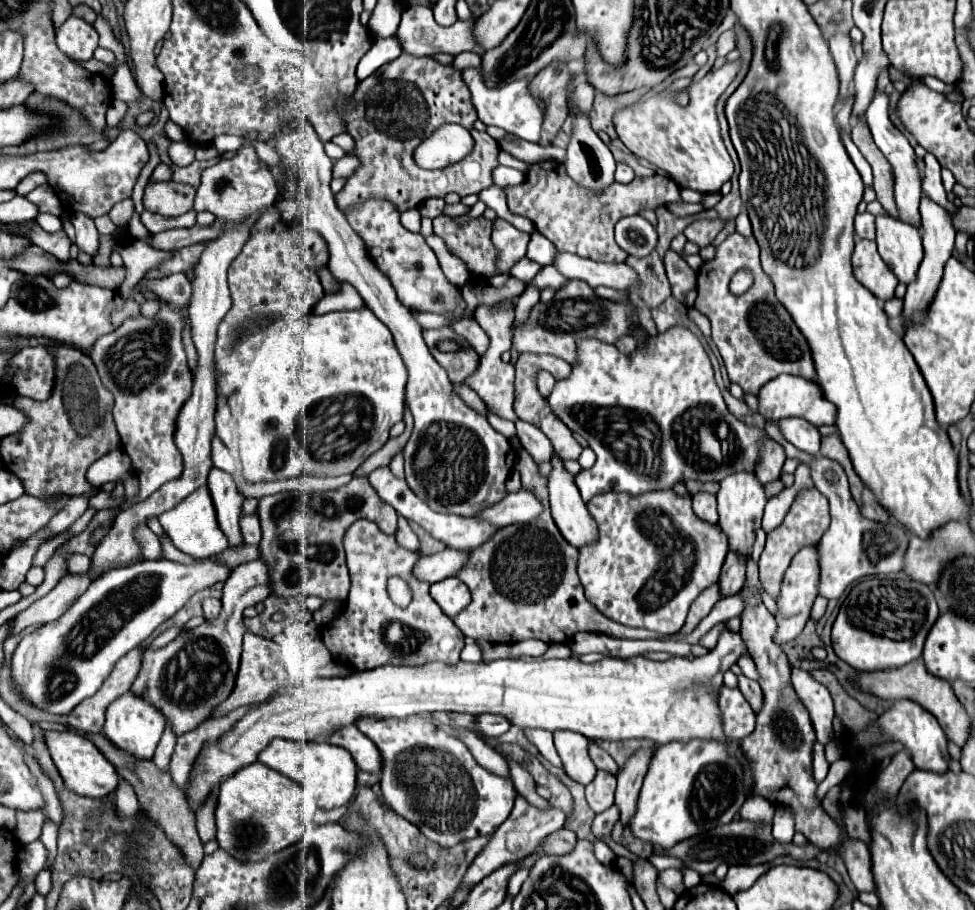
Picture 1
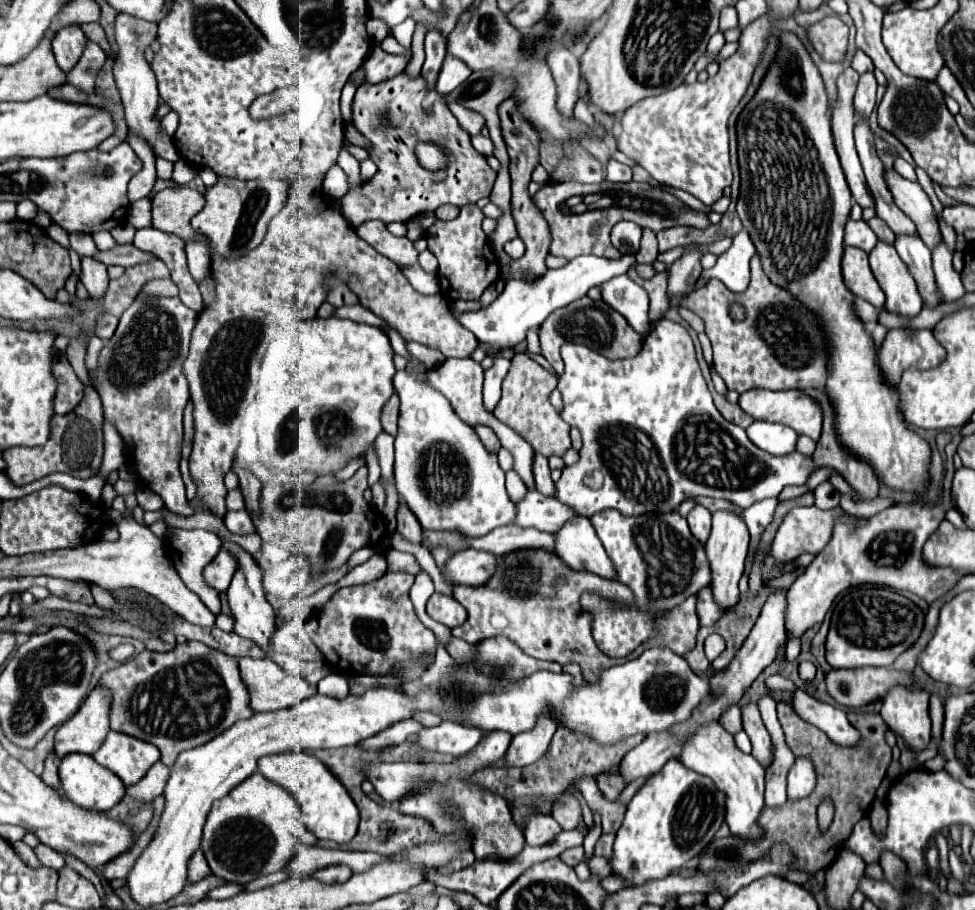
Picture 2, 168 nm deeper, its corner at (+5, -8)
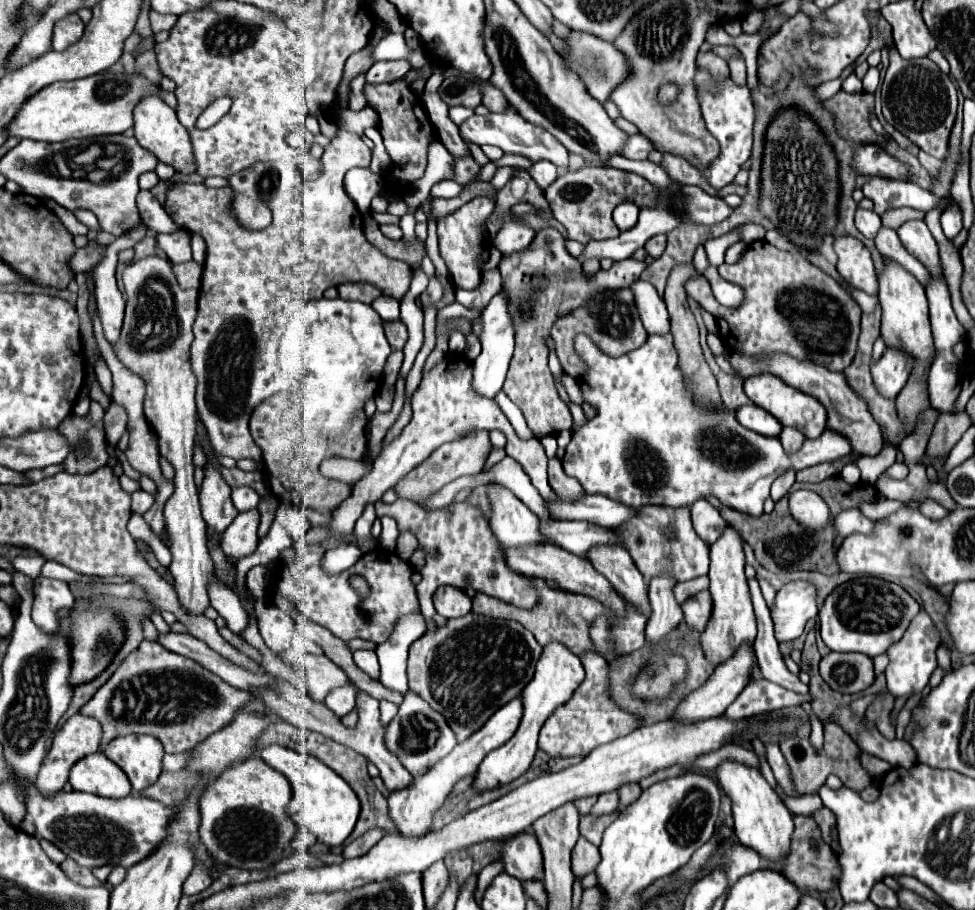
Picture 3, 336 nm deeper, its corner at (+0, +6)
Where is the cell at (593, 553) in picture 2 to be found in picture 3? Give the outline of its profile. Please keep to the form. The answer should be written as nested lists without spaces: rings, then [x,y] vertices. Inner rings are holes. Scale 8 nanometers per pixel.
[[[600,544],[596,548],[590,548],[584,558],[588,558],[592,566],[608,578],[608,582],[624,600],[636,604],[650,616],[648,584],[634,566],[626,548],[608,548],[608,544]]]

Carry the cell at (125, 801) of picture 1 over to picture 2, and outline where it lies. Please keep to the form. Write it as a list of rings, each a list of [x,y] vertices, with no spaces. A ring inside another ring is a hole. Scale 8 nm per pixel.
[[[157,762],[155,766],[151,766],[147,776],[139,784],[135,784],[135,786],[131,786],[131,790],[127,790],[127,794],[135,794],[137,800],[147,800],[147,802],[153,800],[163,794],[167,774],[169,774],[169,768],[163,766],[163,762]]]

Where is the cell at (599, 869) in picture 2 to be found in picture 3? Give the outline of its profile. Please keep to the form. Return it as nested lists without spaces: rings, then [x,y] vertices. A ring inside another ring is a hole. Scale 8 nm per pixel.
[[[584,836],[578,838],[574,850],[572,850],[572,872],[578,876],[586,876],[600,864],[600,850],[592,842],[584,840]]]

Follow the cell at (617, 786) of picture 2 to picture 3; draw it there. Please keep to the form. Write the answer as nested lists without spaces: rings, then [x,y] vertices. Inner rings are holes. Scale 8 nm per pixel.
[[[628,782],[628,784],[622,784],[620,788],[618,788],[618,794],[620,794],[620,808],[624,808],[624,806],[628,806],[628,804],[632,804],[638,796],[640,796],[640,786],[636,784],[636,782]]]

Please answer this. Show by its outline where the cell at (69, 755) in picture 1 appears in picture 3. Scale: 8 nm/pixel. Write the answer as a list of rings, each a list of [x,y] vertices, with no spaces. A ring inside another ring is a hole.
[[[102,752],[78,760],[70,772],[70,784],[74,790],[104,798],[126,798],[132,790],[128,788],[128,780],[124,780],[124,772],[120,772]]]

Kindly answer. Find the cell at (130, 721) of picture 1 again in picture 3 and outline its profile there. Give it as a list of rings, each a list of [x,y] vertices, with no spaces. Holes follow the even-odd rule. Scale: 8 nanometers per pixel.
[[[118,736],[104,754],[126,772],[136,792],[154,784],[162,772],[164,748],[154,736]]]

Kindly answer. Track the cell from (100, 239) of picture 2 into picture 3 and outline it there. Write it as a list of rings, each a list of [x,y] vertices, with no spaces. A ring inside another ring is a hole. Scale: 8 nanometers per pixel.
[[[76,210],[74,214],[76,214],[76,218],[78,218],[82,224],[86,224],[90,230],[96,230],[96,232],[102,230],[100,224],[98,224],[98,218],[96,218],[90,210]]]

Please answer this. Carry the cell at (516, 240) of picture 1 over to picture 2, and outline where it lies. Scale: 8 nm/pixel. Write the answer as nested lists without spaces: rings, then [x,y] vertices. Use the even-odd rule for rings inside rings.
[[[515,238],[515,240],[509,240],[509,242],[503,246],[503,250],[505,250],[505,254],[507,254],[509,258],[521,258],[523,252],[525,252],[525,246],[523,246],[523,242],[521,242],[519,238]]]

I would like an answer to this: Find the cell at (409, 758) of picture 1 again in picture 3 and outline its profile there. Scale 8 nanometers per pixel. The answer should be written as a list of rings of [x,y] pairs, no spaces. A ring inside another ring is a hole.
[[[520,832],[514,838],[502,842],[498,860],[502,862],[504,872],[516,876],[522,882],[542,876],[542,852],[532,832]]]

